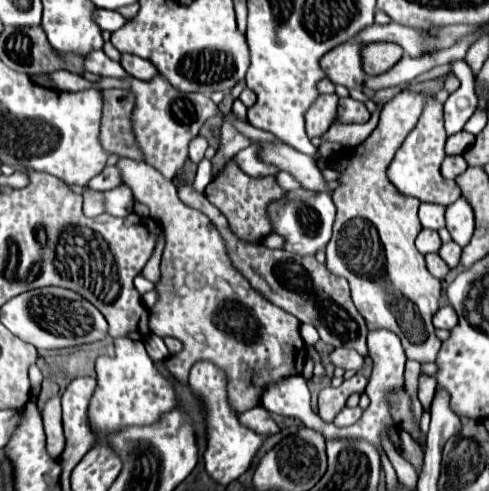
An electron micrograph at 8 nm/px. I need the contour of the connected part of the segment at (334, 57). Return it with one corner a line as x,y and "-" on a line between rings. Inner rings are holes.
353,41
337,45
337,49
325,53
319,65
335,85
355,89
363,83
365,73
361,69
361,45

